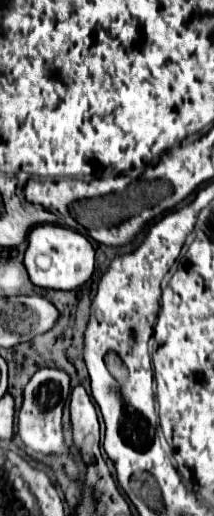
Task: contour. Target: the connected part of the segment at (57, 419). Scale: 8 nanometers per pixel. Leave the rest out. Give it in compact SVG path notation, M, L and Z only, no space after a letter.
M39 369L31 381L27 383L25 391L23 391L23 405L19 411L19 437L23 441L25 447L33 449L37 455L51 455L57 457L63 465L65 475L71 481L79 481L81 471L73 459L73 453L69 451L69 447L65 445L63 439L63 427L61 427L61 413L63 413L63 405L69 397L69 375L61 369Z

